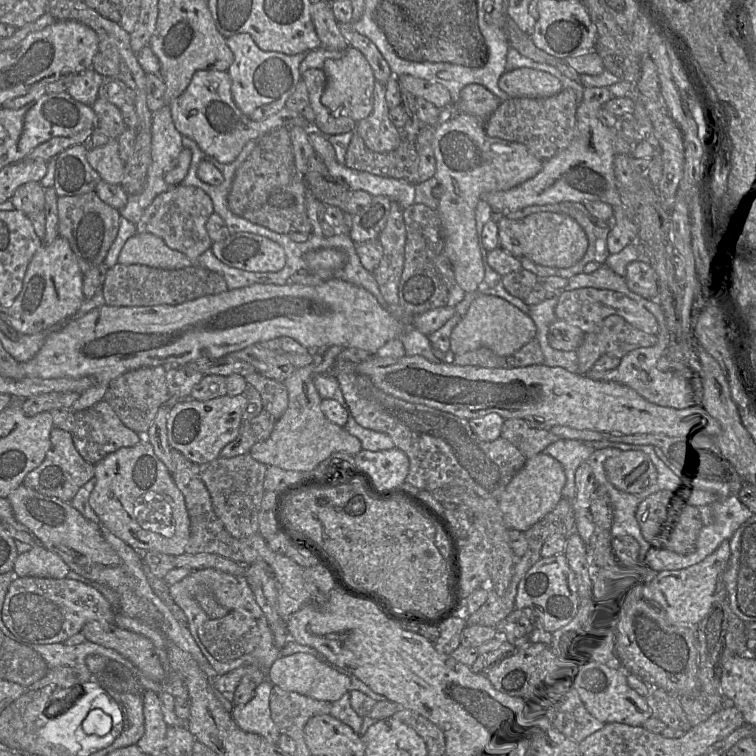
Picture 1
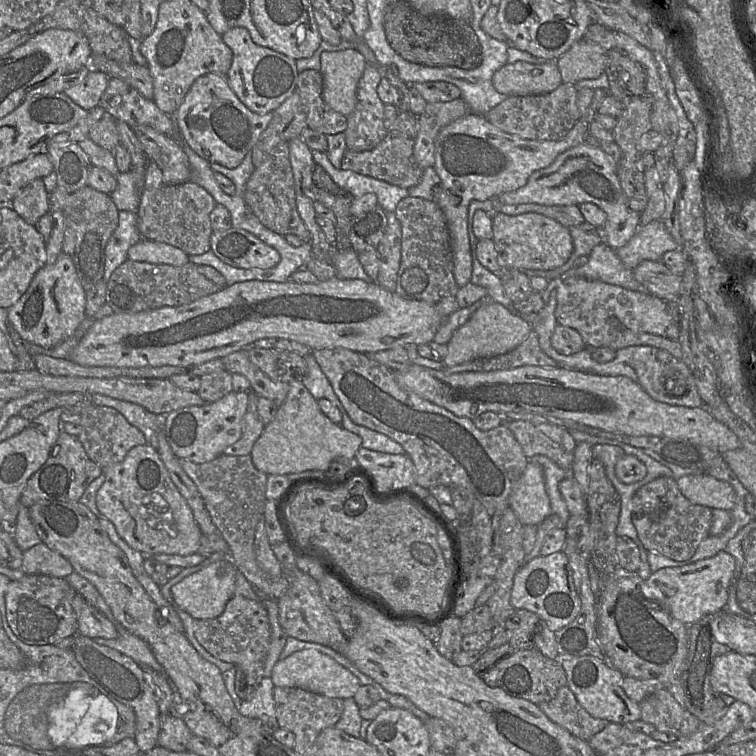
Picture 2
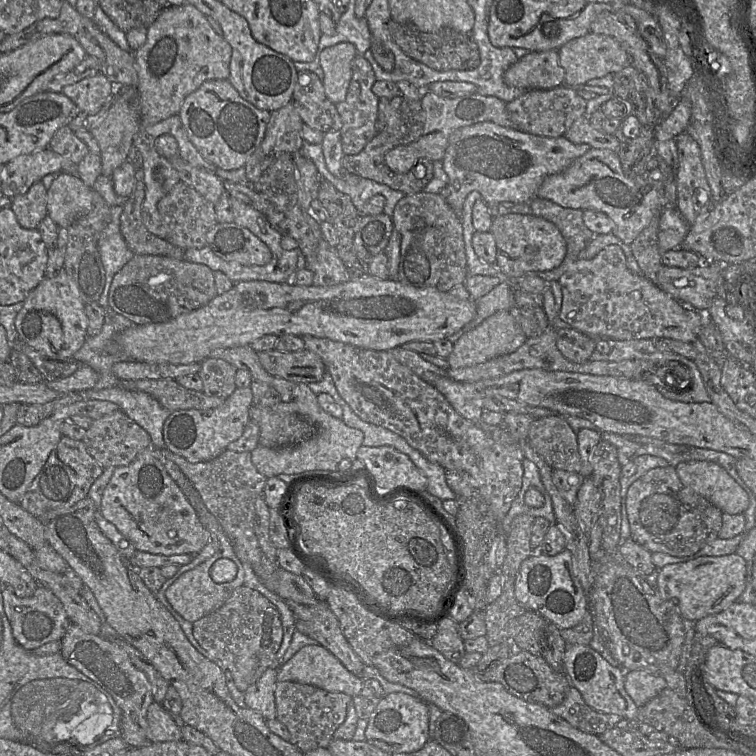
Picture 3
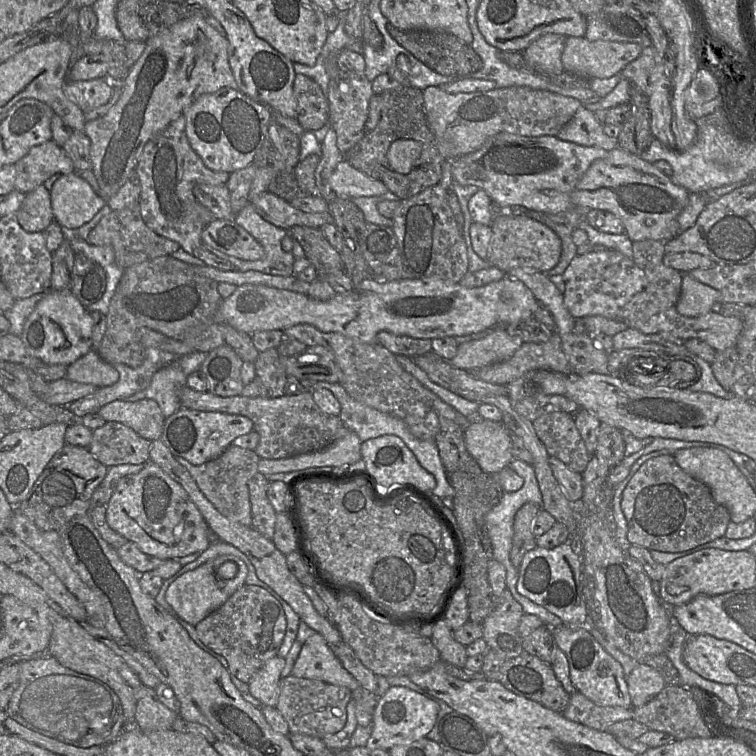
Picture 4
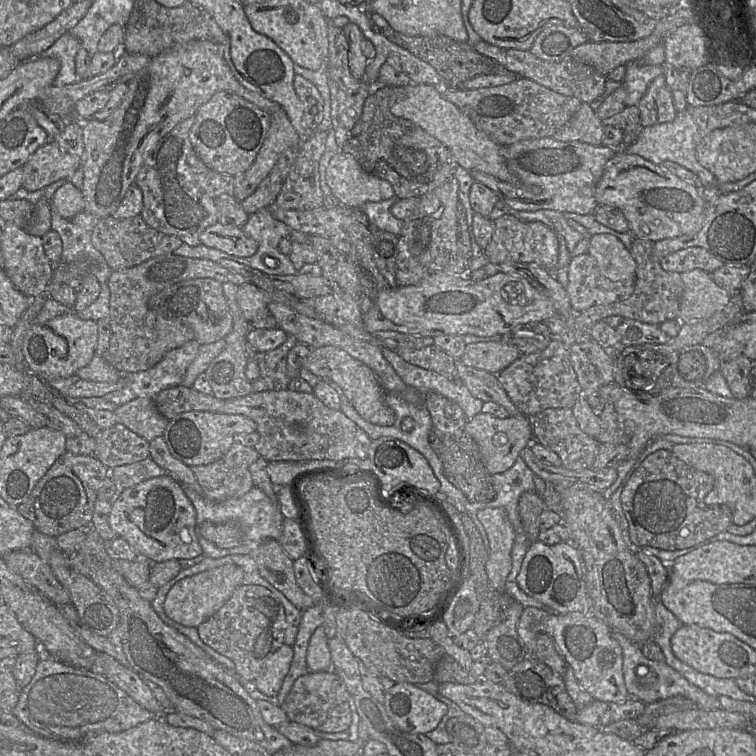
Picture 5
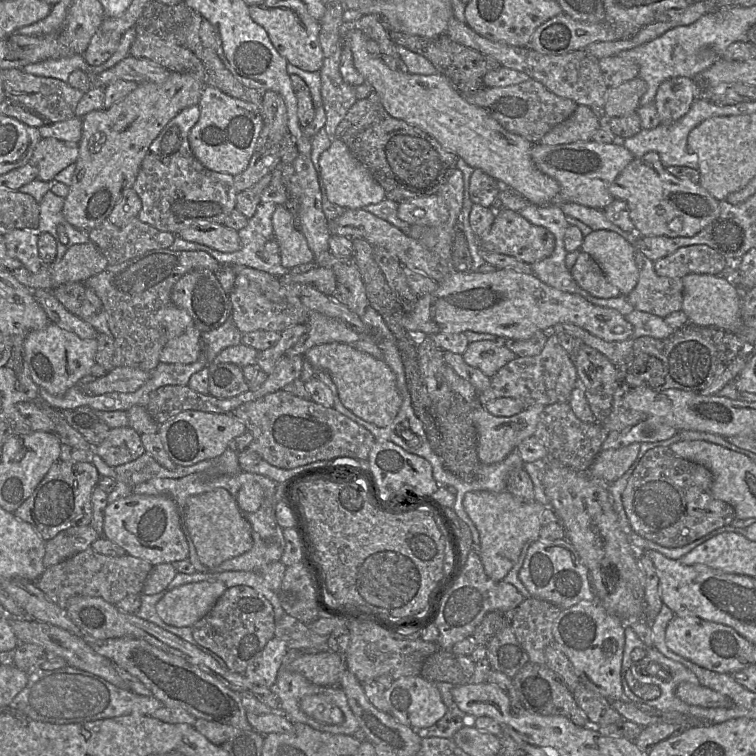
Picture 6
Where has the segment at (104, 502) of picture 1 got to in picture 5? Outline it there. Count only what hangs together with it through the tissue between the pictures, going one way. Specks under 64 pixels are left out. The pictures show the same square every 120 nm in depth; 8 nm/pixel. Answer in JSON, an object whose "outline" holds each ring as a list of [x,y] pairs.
{"outline":[[[169,474],[153,477],[126,488],[111,504],[108,523],[117,537],[127,541],[136,553],[152,563],[170,559],[190,559],[202,554],[196,532],[196,511],[181,483]]]}

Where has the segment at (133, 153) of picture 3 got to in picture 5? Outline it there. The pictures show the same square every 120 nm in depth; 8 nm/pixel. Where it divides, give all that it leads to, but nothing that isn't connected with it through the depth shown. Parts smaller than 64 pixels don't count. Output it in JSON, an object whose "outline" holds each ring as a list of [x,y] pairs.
{"outline":[[[139,214],[126,219],[116,219],[111,215],[100,218],[92,231],[91,243],[115,271],[136,266],[155,256],[172,253],[183,242],[177,236],[150,227]]]}

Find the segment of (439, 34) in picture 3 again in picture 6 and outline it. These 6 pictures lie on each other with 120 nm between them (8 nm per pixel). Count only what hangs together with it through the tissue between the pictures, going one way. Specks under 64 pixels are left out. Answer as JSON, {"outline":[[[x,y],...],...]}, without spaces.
{"outline":[[[388,30],[388,36],[393,43],[401,45],[408,50],[427,58],[437,71],[446,76],[454,88],[462,95],[473,95],[484,88],[488,88],[484,85],[484,76],[492,70],[504,67],[494,58],[459,44],[447,35],[421,37],[402,31]]]}

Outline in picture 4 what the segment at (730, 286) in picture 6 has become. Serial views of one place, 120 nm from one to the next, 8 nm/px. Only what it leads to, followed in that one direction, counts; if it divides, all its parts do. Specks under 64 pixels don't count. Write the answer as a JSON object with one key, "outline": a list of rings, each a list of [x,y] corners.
{"outline":[[[682,273],[681,293],[675,305],[680,315],[702,316],[720,304],[720,293],[716,289],[697,281],[688,273]]]}

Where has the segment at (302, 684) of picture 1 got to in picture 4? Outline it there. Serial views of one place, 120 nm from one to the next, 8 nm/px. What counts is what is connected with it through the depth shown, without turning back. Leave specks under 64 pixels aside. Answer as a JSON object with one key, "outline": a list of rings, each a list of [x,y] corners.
{"outline":[[[317,632],[304,642],[290,675],[344,686],[351,691],[360,686]]]}

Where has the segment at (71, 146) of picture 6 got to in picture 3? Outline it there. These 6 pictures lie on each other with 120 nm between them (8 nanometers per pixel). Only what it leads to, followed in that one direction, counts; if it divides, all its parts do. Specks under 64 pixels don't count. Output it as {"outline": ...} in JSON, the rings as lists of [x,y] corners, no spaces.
{"outline":[[[49,147],[20,155],[4,166],[1,195],[13,198],[51,173],[62,171],[62,157]]]}

